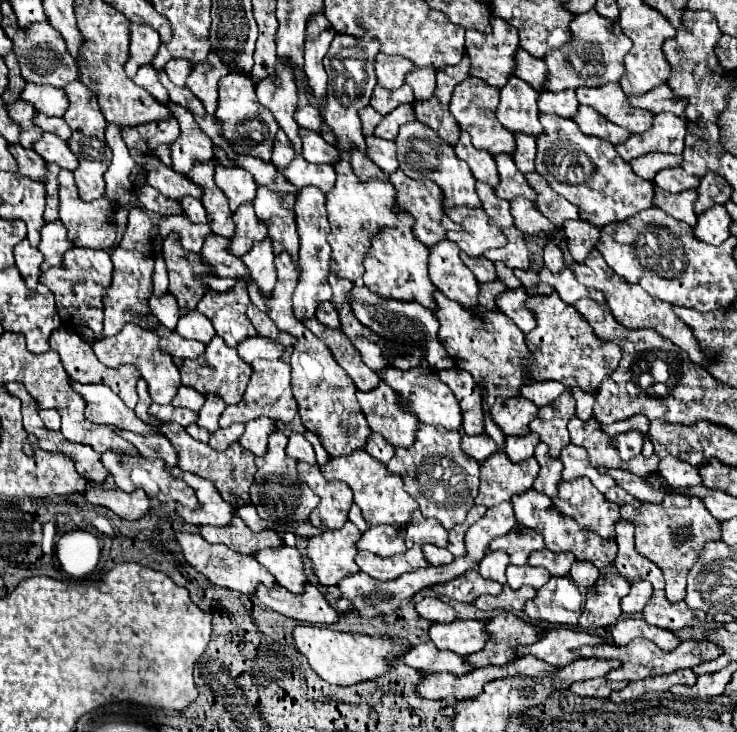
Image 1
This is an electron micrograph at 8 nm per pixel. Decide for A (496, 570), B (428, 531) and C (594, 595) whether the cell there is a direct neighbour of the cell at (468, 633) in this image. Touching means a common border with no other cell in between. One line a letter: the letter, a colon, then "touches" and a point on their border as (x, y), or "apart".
A: apart
B: apart
C: apart

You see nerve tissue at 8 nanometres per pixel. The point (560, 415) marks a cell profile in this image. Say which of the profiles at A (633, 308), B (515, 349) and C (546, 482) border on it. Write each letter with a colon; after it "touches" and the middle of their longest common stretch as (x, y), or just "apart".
A: apart
B: apart
C: touches (548, 450)

